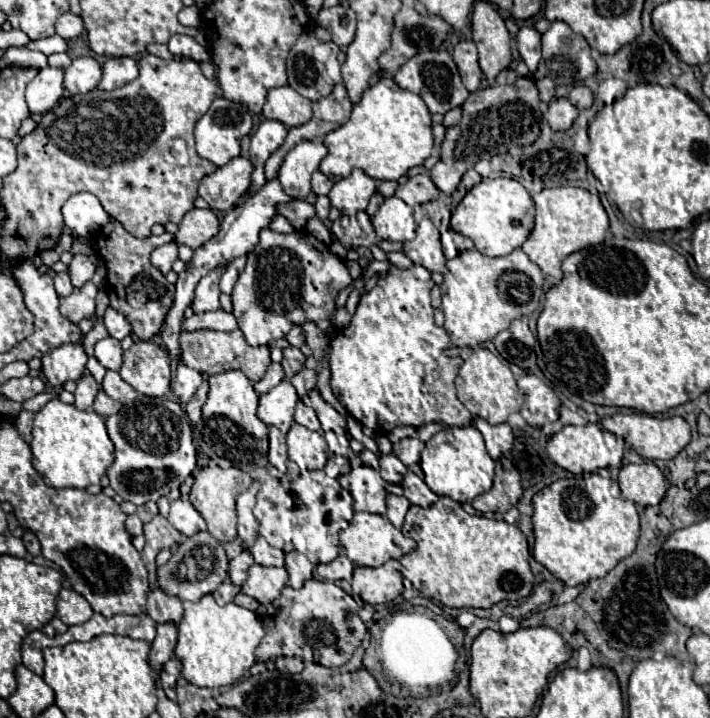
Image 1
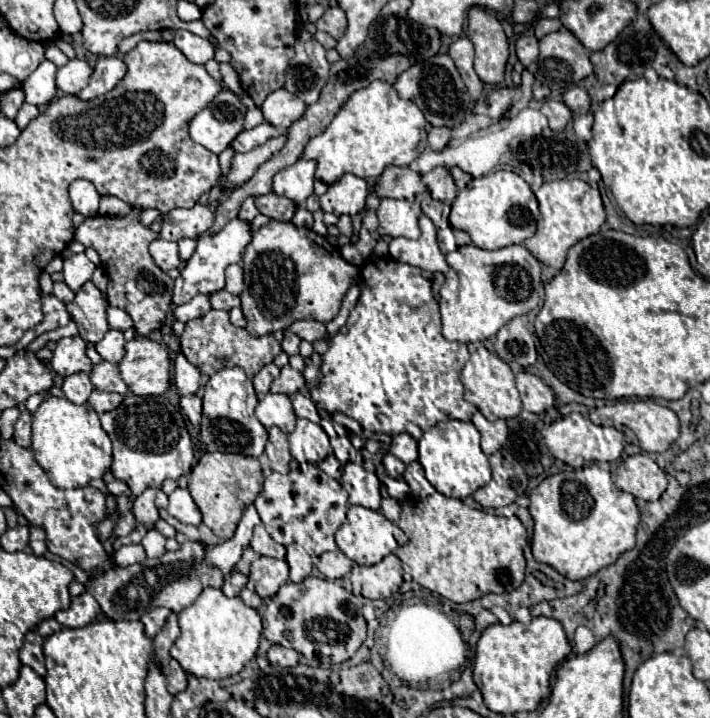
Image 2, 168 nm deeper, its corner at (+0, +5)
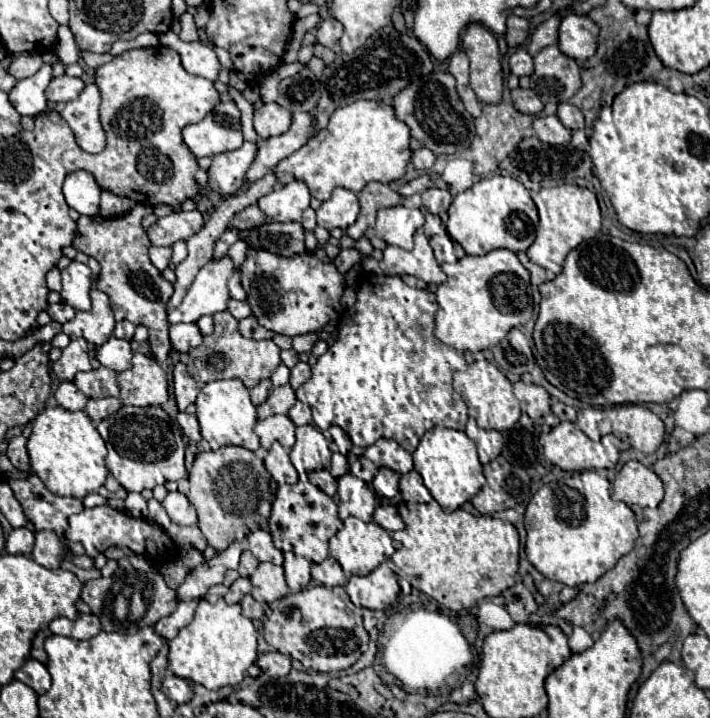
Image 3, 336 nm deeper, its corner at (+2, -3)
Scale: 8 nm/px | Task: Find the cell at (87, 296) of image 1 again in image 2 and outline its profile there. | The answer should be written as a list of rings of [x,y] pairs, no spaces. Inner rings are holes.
[[[86,282],[78,292],[76,298],[66,304],[72,320],[76,322],[80,336],[86,342],[98,342],[102,336],[108,332],[108,322],[106,322],[106,298],[102,292],[94,286],[94,282]]]

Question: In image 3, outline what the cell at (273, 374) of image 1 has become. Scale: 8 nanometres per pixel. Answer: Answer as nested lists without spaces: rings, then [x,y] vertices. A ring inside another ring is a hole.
[[[262,380],[262,382],[258,382],[258,384],[250,390],[252,404],[254,404],[254,406],[262,404],[262,402],[270,396],[270,392],[272,392],[272,382],[270,382],[270,380]]]

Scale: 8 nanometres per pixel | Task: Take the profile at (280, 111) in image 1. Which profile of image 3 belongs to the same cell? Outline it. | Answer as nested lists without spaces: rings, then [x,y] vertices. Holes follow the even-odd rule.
[[[276,102],[270,104],[262,104],[260,108],[254,110],[254,130],[260,138],[272,138],[272,136],[280,136],[290,128],[290,120],[292,114],[278,106]]]

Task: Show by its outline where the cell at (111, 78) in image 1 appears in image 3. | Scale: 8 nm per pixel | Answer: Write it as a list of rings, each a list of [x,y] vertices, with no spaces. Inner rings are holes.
[[[88,84],[76,100],[66,102],[64,108],[60,110],[60,116],[72,128],[78,146],[90,154],[102,152],[106,146],[106,136],[100,124],[98,108],[100,108],[100,90],[96,84]]]

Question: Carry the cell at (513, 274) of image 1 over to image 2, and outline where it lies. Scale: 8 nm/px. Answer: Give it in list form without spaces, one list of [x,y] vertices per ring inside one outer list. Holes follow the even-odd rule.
[[[474,244],[460,246],[446,254],[450,270],[440,290],[442,334],[446,340],[456,342],[484,342],[494,338],[498,328],[512,318],[528,314],[540,300],[540,262],[520,244],[500,250],[482,250]]]

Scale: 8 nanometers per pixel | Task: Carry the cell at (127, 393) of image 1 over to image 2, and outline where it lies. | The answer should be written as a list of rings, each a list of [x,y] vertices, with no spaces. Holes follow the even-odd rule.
[[[104,360],[98,366],[94,366],[94,370],[90,372],[90,380],[92,380],[94,388],[104,390],[104,392],[118,392],[122,396],[128,392],[128,386],[120,378],[118,366],[104,362]]]

